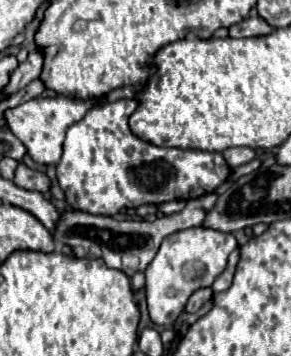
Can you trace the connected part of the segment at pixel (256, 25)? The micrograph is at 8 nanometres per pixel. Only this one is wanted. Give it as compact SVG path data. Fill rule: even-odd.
M261 16L255 18L245 18L239 24L233 24L229 28L229 36L231 38L247 38L247 36L263 36L263 34L271 34L275 28L271 28L271 24L267 24Z

